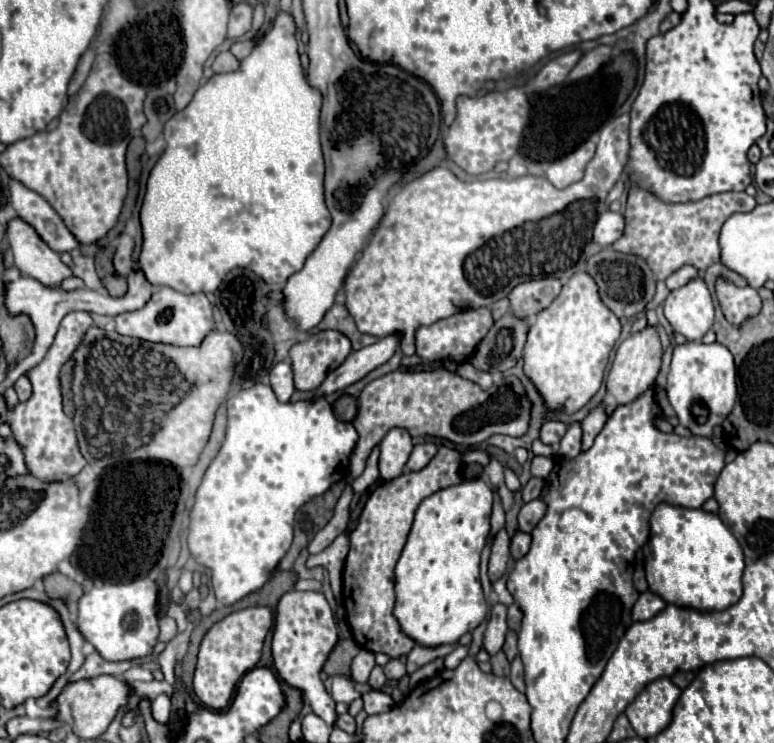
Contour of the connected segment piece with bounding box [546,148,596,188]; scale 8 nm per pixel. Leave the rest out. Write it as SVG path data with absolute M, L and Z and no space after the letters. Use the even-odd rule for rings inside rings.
M576 148L574 152L566 154L564 158L558 158L550 164L546 170L546 178L556 186L556 188L566 188L574 182L578 182L584 176L586 164L592 160L596 148Z

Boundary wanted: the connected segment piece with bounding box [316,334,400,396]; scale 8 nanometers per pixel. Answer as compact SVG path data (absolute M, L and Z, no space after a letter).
M390 334L390 336L374 342L372 346L352 352L336 370L332 370L328 374L328 378L318 388L316 396L326 396L326 394L332 394L336 390L342 390L342 388L358 382L368 372L372 372L374 368L388 362L394 356L394 352L398 350L398 346L400 346L400 334Z

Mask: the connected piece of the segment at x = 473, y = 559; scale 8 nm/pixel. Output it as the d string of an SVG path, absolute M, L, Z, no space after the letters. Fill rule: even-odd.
M464 480L456 486L448 486L444 490L434 492L426 500L420 502L412 532L408 542L402 550L402 556L396 564L396 606L394 616L398 618L402 632L406 632L414 642L422 646L438 646L438 644L452 644L466 632L472 632L488 612L488 604L484 598L482 584L480 584L480 560L482 548L486 546L486 538L490 532L490 512L492 512L494 492L482 480Z

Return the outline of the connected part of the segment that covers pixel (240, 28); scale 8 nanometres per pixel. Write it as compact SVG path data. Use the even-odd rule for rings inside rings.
M240 4L240 6L234 6L234 12L232 12L232 20L230 20L230 38L236 38L236 36L242 36L250 30L250 22L252 22L252 10L248 8L248 4Z

